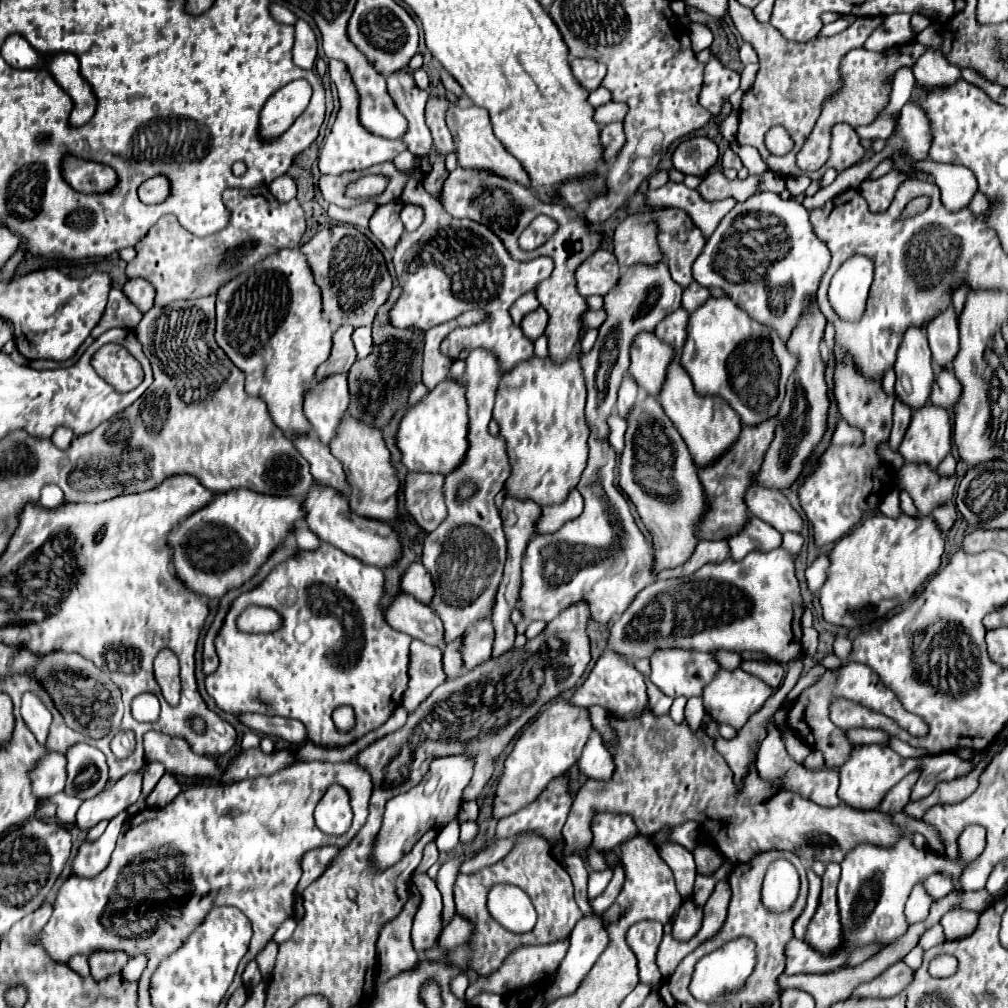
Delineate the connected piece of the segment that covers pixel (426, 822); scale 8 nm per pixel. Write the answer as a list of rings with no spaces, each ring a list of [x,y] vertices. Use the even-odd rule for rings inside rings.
[[[446,756],[436,758],[430,764],[424,780],[412,790],[398,794],[386,804],[384,824],[380,828],[376,846],[374,846],[374,866],[378,870],[386,870],[394,866],[404,854],[412,850],[418,838],[434,826],[444,826],[456,818],[458,808],[462,804],[462,792],[468,786],[474,772],[474,762],[468,756]]]

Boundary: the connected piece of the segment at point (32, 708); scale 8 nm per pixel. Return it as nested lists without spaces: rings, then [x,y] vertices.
[[[24,694],[20,714],[22,714],[28,730],[34,734],[40,744],[44,744],[47,741],[52,715],[46,710],[46,706],[40,702],[40,698],[34,694]]]

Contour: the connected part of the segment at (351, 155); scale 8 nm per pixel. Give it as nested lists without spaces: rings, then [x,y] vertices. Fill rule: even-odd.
[[[330,60],[330,80],[336,84],[338,88],[338,98],[340,98],[340,112],[338,118],[324,142],[324,148],[320,150],[320,160],[318,160],[318,168],[322,174],[344,174],[344,172],[361,171],[374,164],[382,164],[382,162],[392,162],[400,152],[406,150],[406,142],[402,140],[388,140],[382,136],[376,136],[372,132],[368,132],[360,120],[358,120],[358,104],[360,104],[360,96],[356,92],[356,86],[352,82],[352,76],[346,68],[344,62],[340,60]]]

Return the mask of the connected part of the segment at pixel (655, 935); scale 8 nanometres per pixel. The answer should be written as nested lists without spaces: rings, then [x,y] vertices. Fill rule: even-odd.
[[[644,920],[644,922],[636,922],[630,926],[628,934],[628,946],[636,952],[638,958],[642,958],[642,984],[652,986],[652,990],[656,990],[662,982],[662,974],[656,966],[656,950],[662,938],[662,924],[660,922],[652,922],[652,920]]]

